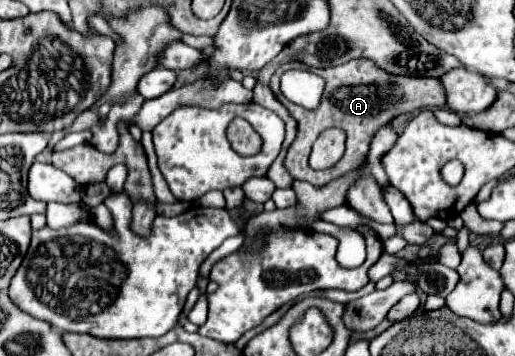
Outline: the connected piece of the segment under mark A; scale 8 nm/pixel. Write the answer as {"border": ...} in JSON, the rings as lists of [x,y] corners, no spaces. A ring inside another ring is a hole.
{"border":[[[353,59],[347,61],[345,65],[339,67],[329,67],[329,69],[315,69],[317,75],[321,75],[327,85],[323,91],[323,99],[317,111],[305,111],[303,107],[297,107],[293,103],[289,103],[281,91],[279,91],[279,79],[283,75],[283,71],[287,69],[307,69],[305,63],[301,61],[291,61],[281,65],[275,75],[271,77],[271,91],[273,95],[289,109],[289,113],[297,119],[299,123],[299,131],[297,131],[297,139],[293,141],[293,145],[289,147],[287,159],[285,159],[285,167],[289,169],[293,179],[299,181],[307,181],[315,187],[323,187],[333,179],[339,179],[351,171],[357,171],[365,165],[365,157],[369,153],[369,145],[373,135],[387,123],[391,123],[395,117],[415,111],[415,109],[437,109],[437,107],[445,107],[445,89],[441,79],[435,77],[409,77],[409,75],[391,75],[385,69],[377,67],[371,59]],[[333,91],[335,91],[335,99],[333,99]],[[327,127],[341,127],[347,133],[347,149],[345,155],[329,169],[325,171],[315,171],[309,167],[307,159],[311,153],[311,145],[317,139],[317,135],[327,129]]]}

